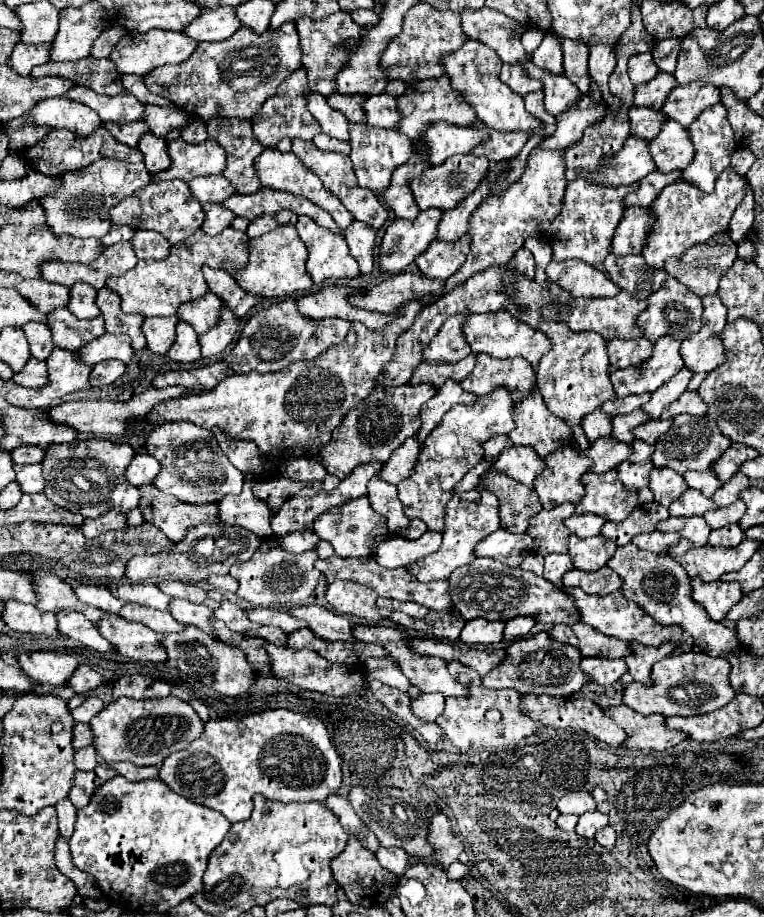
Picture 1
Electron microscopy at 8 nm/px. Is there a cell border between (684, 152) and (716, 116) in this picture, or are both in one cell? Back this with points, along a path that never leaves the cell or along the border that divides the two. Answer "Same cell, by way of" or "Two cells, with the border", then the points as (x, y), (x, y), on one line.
Two cells, with the border (682, 172), (689, 165), (691, 165), (693, 159), (695, 158), (695, 148), (693, 142), (691, 141), (691, 134), (689, 133), (688, 129)

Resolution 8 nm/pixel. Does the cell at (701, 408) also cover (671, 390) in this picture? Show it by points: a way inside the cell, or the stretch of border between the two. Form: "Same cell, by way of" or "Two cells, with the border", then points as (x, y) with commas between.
Two cells, with the border (661, 418), (662, 412), (673, 401), (675, 401), (675, 399), (678, 399), (681, 395), (683, 395), (683, 393), (685, 393), (685, 391), (688, 390)

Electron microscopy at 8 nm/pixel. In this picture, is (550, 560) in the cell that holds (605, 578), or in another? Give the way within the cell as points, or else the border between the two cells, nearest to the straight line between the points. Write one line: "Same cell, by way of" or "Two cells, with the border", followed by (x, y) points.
Two cells, with the border (564, 586), (563, 575), (566, 575), (567, 571), (572, 571), (574, 568)

